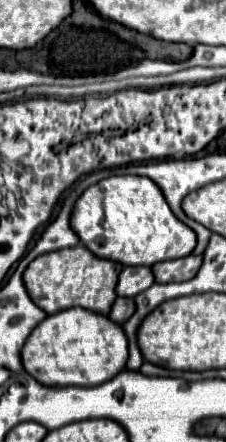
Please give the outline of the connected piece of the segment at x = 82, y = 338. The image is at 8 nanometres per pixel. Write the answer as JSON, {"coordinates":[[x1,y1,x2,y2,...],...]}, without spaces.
{"coordinates":[[72,307,48,315,26,339,22,347,24,369,40,383,52,387,76,385,94,387,126,369,128,339,122,325,114,323,108,315,90,309]]}

